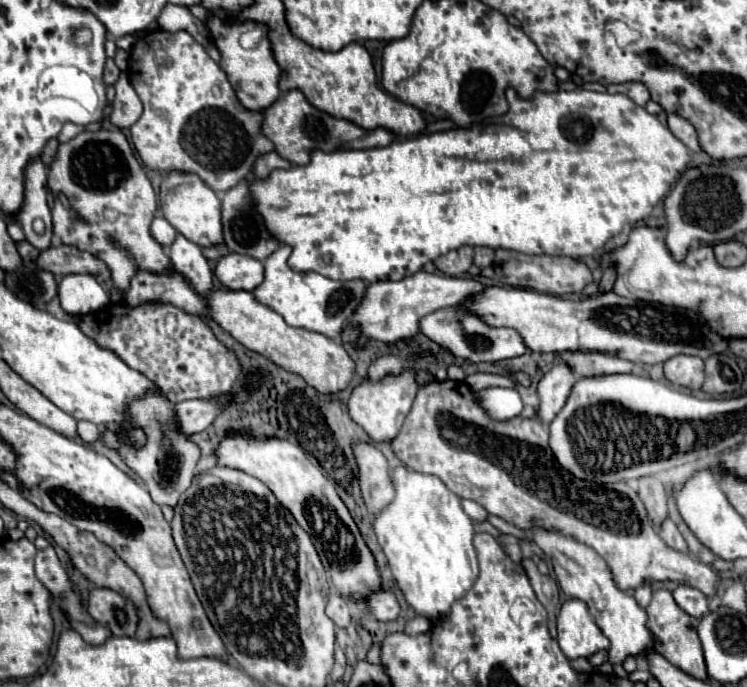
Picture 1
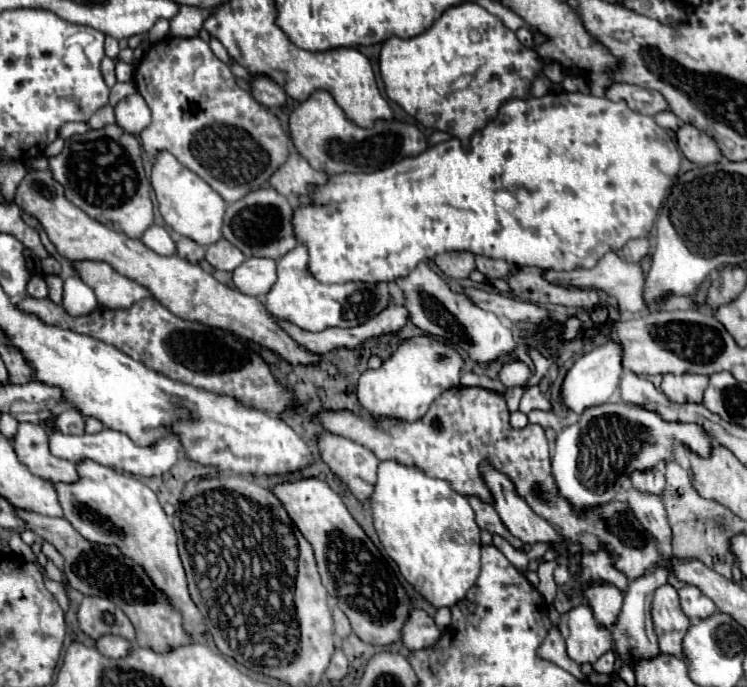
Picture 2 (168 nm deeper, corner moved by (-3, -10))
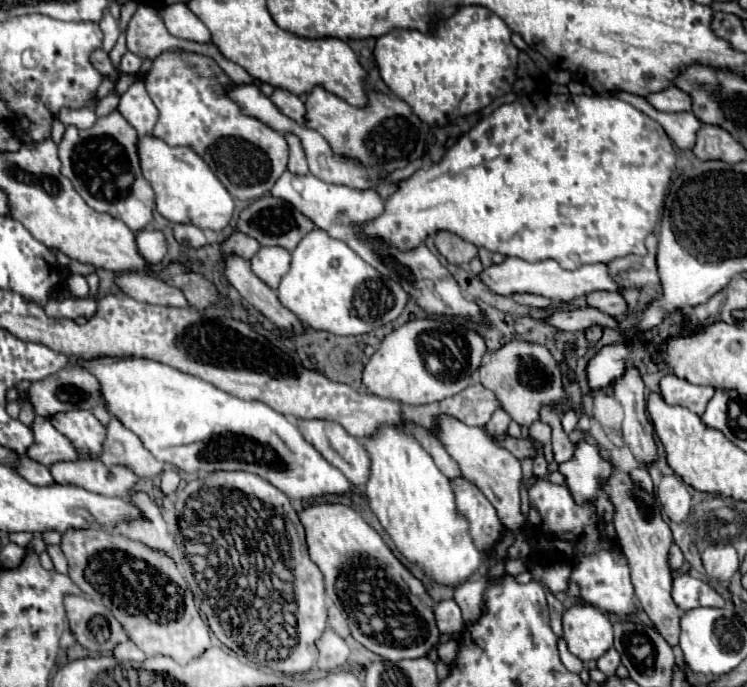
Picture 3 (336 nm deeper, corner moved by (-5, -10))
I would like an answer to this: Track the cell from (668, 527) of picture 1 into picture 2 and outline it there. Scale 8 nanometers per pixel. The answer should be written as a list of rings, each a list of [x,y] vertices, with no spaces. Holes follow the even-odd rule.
[[[629,488],[625,494],[625,502],[627,506],[631,506],[631,512],[647,532],[657,536],[661,542],[671,542],[671,528],[667,524],[665,508],[655,494],[643,494],[635,488]]]

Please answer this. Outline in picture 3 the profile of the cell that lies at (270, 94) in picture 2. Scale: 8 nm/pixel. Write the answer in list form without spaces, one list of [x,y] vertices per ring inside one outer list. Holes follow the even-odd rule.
[[[273,90],[273,94],[269,96],[271,102],[291,120],[295,120],[297,124],[303,124],[303,114],[305,114],[305,104],[299,100],[299,96],[287,92],[287,90]]]

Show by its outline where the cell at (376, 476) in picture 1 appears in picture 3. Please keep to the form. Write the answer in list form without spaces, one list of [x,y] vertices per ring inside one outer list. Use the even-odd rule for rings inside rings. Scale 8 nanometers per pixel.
[[[299,420],[303,438],[313,444],[321,456],[341,470],[353,486],[361,486],[369,480],[371,458],[357,438],[349,436],[343,426],[329,420]]]

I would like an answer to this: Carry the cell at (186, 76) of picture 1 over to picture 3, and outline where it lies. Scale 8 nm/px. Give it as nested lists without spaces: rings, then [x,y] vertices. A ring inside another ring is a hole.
[[[165,50],[153,60],[145,76],[145,86],[159,110],[153,136],[169,146],[193,148],[233,198],[255,200],[267,194],[287,170],[289,148],[283,134],[259,118],[245,114],[241,106],[229,98],[235,82],[211,56]]]

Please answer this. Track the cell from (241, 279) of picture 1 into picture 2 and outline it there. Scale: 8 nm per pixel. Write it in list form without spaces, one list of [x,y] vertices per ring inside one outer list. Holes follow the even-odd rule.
[[[247,258],[235,272],[235,286],[247,296],[265,296],[275,284],[275,260],[271,258]]]

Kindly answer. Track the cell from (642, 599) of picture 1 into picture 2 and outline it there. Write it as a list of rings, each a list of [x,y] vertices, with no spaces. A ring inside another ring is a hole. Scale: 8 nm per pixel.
[[[661,566],[629,584],[629,590],[623,594],[623,606],[621,606],[619,618],[617,618],[615,626],[611,626],[615,654],[655,654],[655,656],[661,654],[661,650],[657,646],[653,622],[651,622],[651,600],[653,600],[653,590],[659,588],[661,584],[665,584],[669,574],[671,574],[671,570]]]

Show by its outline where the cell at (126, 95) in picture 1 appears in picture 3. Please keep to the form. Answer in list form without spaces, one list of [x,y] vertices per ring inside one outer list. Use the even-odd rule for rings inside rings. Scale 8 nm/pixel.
[[[135,82],[133,86],[129,86],[129,90],[125,94],[121,94],[121,102],[119,102],[117,110],[137,130],[139,136],[151,134],[151,130],[157,122],[157,114],[159,114],[159,112],[155,112],[155,104],[151,102],[143,82]]]

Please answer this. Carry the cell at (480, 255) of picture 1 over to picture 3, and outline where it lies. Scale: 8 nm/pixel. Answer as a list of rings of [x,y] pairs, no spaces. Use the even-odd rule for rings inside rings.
[[[479,248],[479,258],[481,258],[483,268],[489,268],[489,266],[493,266],[493,264],[501,264],[501,262],[505,262],[505,256],[503,256],[503,254],[489,252],[489,250],[485,250],[485,248]]]

